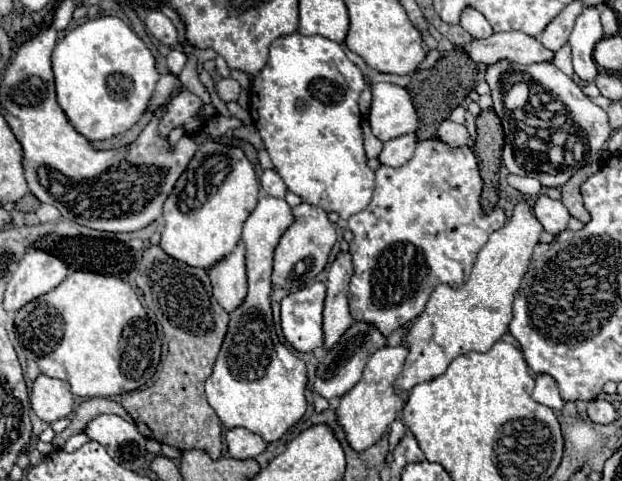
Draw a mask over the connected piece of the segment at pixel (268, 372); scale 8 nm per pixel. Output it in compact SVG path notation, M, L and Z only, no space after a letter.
M261 196L255 210L243 224L243 242L247 246L247 286L249 292L239 308L229 314L229 328L213 366L213 374L205 382L209 406L217 412L227 430L247 428L265 442L279 440L307 410L305 386L307 370L277 336L271 318L271 268L273 250L281 234L293 222L291 208L283 198Z

